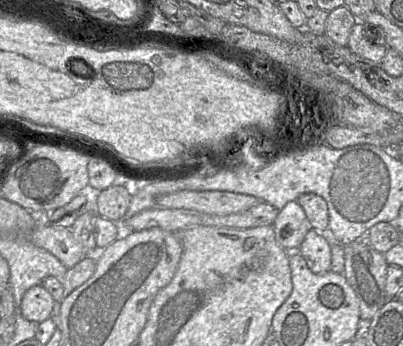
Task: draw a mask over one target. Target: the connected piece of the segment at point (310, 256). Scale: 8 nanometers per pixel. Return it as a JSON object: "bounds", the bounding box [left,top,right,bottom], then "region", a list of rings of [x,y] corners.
{"bounds":[298,228,331,274],"region":[[[311,228],[298,252],[304,257],[308,268],[315,274],[322,274],[331,269],[331,245],[321,232]]]}

